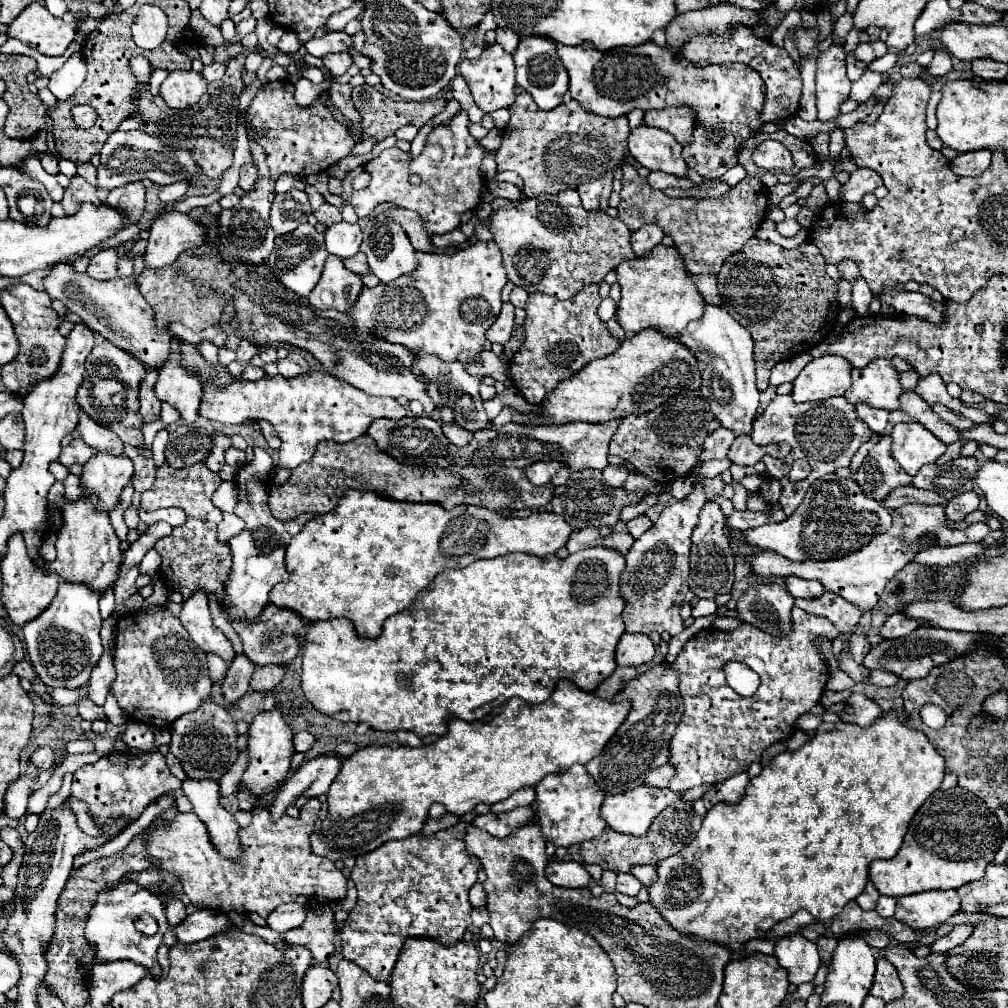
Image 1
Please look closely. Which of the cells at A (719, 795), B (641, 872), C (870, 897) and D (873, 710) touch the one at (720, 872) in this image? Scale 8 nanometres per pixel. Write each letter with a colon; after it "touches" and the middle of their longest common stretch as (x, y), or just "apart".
A: touches (728, 803)
B: touches (655, 875)
C: touches (862, 890)
D: touches (860, 725)

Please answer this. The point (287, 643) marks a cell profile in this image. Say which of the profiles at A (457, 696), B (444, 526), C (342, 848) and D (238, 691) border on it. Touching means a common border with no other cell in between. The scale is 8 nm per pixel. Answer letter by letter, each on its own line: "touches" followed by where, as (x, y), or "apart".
A: touches (301, 639)
B: touches (286, 608)
C: apart
D: touches (248, 658)

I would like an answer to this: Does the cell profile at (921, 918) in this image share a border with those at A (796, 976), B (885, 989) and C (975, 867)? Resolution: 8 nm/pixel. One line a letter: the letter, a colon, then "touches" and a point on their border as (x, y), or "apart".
A: apart
B: apart
C: touches (926, 891)

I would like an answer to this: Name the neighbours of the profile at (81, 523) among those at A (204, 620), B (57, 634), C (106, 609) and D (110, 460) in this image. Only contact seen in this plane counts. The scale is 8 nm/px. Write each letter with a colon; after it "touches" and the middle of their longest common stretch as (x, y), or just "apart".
A: apart
B: touches (85, 584)
C: touches (105, 591)
D: touches (95, 503)

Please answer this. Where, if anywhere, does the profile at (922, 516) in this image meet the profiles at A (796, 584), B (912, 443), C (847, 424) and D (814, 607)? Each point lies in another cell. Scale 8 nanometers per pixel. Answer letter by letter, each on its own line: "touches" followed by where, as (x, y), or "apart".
A: touches (808, 579)
B: apart
C: apart
D: touches (847, 600)

